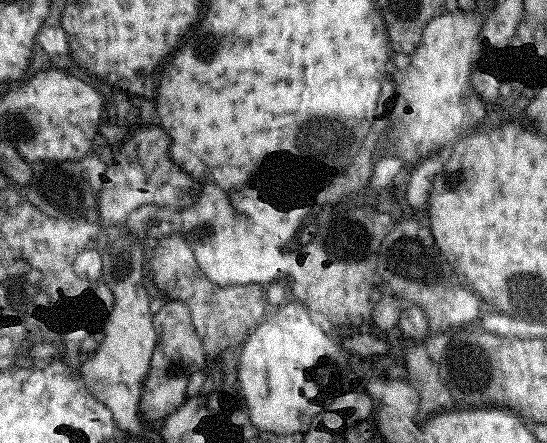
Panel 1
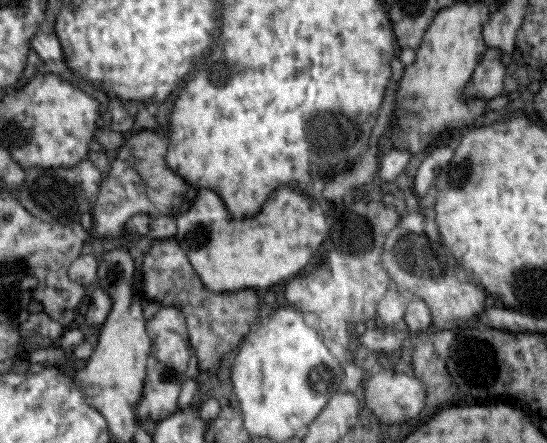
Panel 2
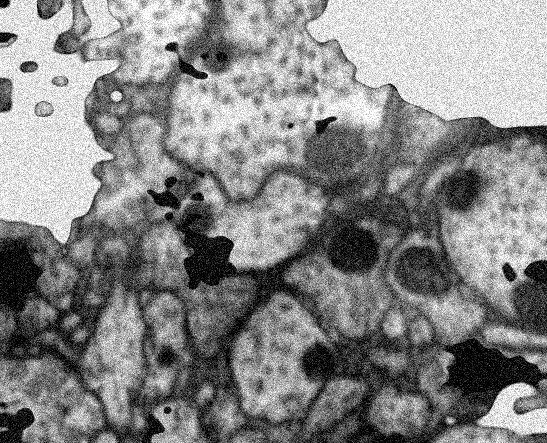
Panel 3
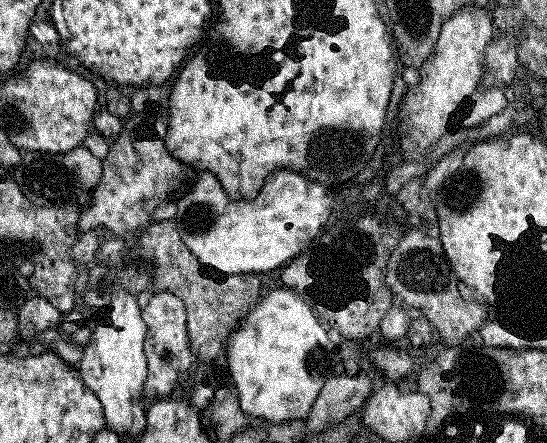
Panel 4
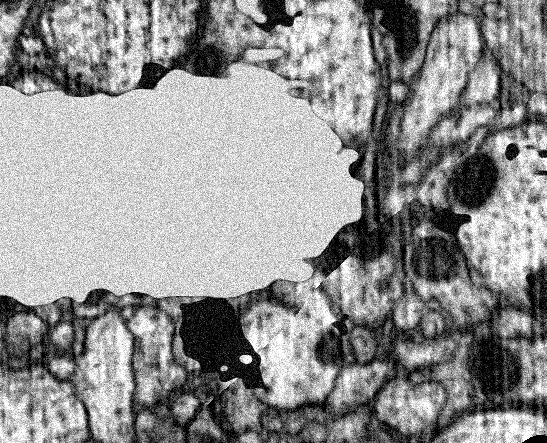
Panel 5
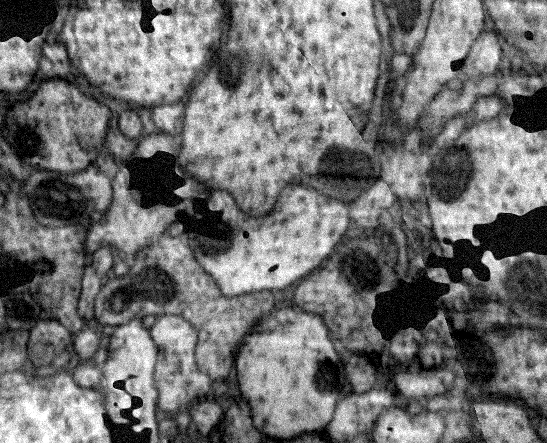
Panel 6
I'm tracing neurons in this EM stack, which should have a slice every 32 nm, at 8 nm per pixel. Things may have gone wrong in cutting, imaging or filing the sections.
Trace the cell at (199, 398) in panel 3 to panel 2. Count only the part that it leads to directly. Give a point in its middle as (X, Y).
(209, 411)

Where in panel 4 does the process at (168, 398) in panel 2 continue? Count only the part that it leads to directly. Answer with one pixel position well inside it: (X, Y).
(168, 353)

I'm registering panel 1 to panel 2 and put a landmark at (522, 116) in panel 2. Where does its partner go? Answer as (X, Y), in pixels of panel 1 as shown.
(516, 121)

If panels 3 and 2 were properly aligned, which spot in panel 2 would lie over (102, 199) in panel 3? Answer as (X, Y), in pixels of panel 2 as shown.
(105, 215)

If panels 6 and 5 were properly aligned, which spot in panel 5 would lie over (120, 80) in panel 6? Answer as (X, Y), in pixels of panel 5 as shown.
(97, 72)

